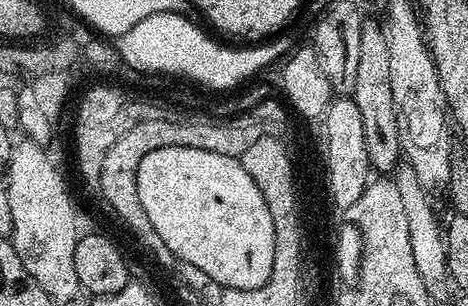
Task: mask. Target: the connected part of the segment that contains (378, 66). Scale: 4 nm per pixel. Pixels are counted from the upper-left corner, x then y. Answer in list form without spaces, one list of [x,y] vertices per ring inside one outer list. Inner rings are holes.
[[[379,19],[363,21],[362,34],[358,38],[358,78],[354,82],[354,90],[350,98],[358,106],[362,113],[362,130],[366,133],[366,152],[368,163],[377,173],[388,174],[396,168],[401,161],[400,131],[398,130],[398,118],[394,114],[394,94],[390,87],[390,53],[386,50],[386,34]]]

